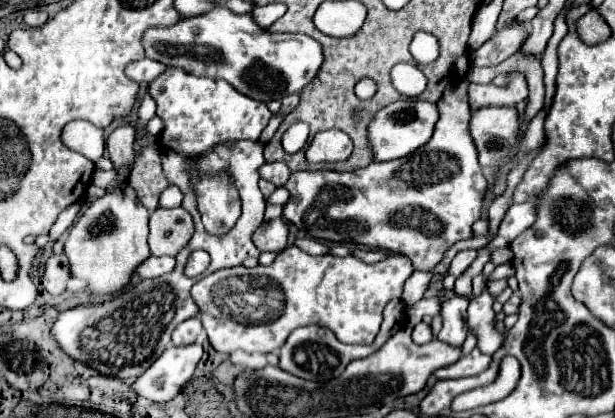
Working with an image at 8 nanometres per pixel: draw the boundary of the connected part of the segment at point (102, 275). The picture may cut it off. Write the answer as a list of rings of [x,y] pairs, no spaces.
[[[124,180],[110,186],[106,194],[92,202],[92,206],[72,226],[64,252],[70,260],[72,276],[84,278],[96,300],[106,300],[122,292],[130,284],[136,266],[150,256],[148,250],[148,210],[142,206],[134,188]]]

